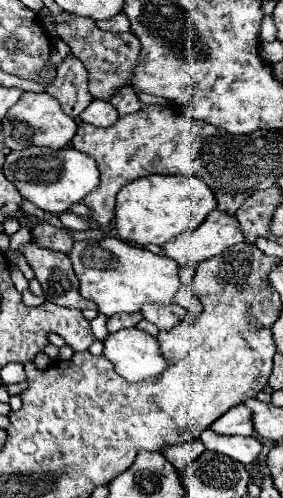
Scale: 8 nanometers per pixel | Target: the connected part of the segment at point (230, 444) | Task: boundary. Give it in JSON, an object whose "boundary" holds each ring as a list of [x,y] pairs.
{"boundary":[[[207,428],[199,438],[207,446],[207,450],[231,456],[233,460],[237,460],[241,464],[255,462],[263,450],[263,444],[255,436],[247,436],[247,438],[243,438],[243,436],[219,436]]]}

